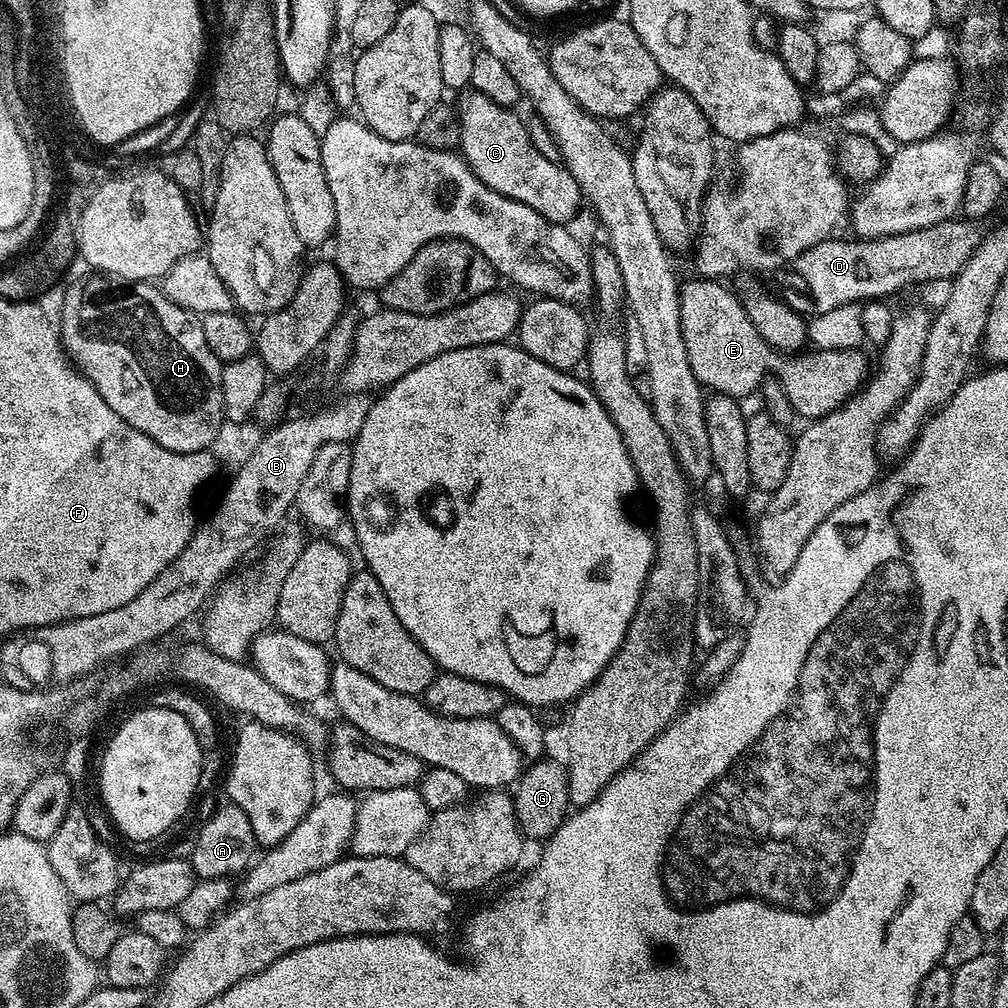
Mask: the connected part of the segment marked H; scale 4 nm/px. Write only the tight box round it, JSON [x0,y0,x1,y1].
[58,278,225,452]

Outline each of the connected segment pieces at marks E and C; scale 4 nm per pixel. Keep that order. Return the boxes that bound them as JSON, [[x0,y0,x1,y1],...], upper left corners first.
[[680,278,780,398],[458,90,582,225]]

